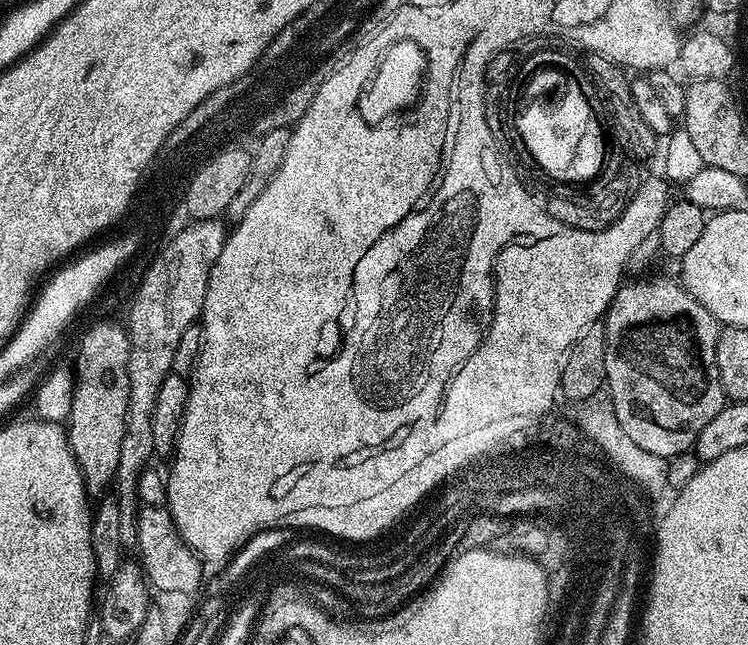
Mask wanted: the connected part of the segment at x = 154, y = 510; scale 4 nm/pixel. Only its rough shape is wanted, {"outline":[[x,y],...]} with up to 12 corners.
{"outline":[[167,507],[137,514],[138,563],[160,594],[201,591],[205,565]]}

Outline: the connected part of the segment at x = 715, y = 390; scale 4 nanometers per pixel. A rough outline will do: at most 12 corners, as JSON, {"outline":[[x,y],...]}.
{"outline":[[621,283],[608,374],[673,458],[724,409],[722,325],[683,283]]}

